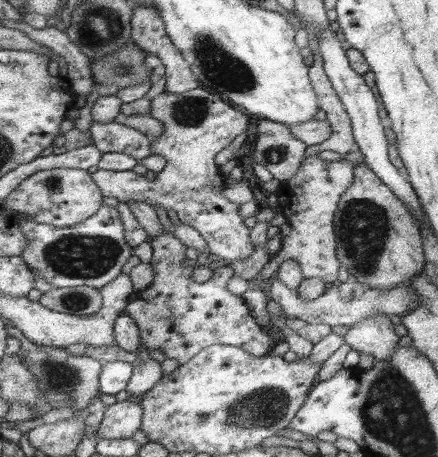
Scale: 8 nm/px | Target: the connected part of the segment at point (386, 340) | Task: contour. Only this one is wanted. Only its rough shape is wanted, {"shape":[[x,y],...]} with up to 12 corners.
{"shape":[[376,314],[346,334],[346,344],[387,360],[401,336],[391,318]]}

